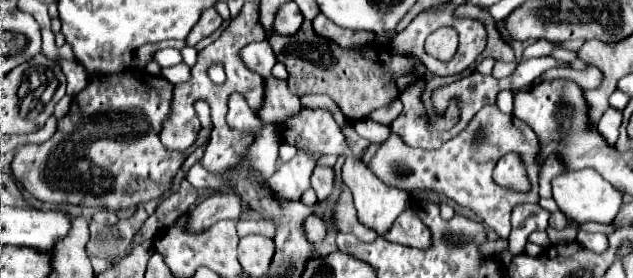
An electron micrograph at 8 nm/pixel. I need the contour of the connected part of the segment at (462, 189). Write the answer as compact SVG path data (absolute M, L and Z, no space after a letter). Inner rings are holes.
M485 106L475 114L475 118L467 124L465 130L461 130L455 138L445 142L439 150L419 150L409 148L399 136L391 132L391 136L377 148L375 156L369 160L369 170L387 186L405 190L407 194L413 194L415 190L433 190L439 196L445 196L447 200L453 200L459 206L465 206L475 212L475 216L497 236L507 238L511 232L511 208L521 202L537 202L539 200L539 166L535 166L535 150L539 150L539 142L535 138L535 132L531 126L521 122L515 116L501 114L497 106ZM485 128L485 142L481 148L473 148L475 130ZM515 152L523 160L527 168L527 178L531 182L531 192L535 190L535 198L529 198L531 192L515 192L505 190L503 186L495 184L493 170L505 154Z

